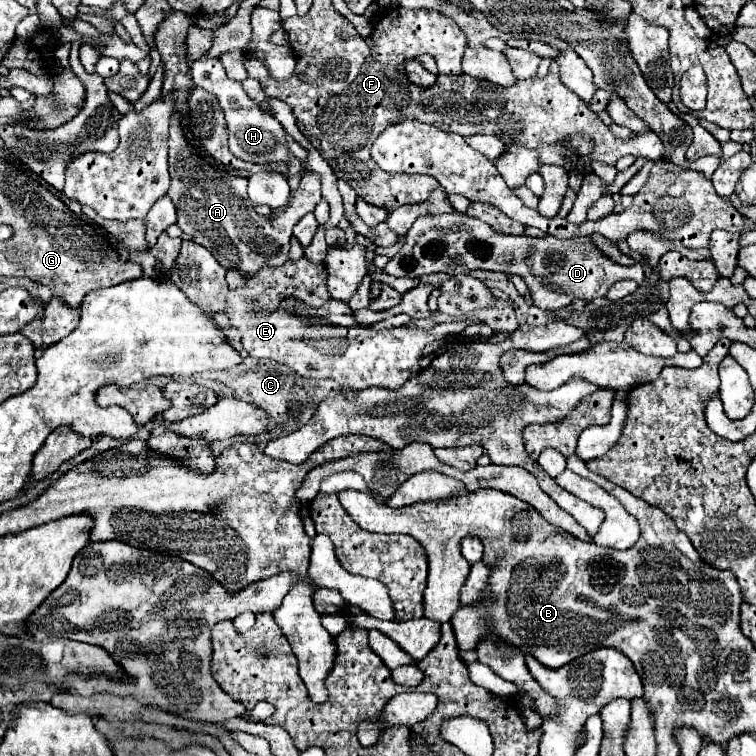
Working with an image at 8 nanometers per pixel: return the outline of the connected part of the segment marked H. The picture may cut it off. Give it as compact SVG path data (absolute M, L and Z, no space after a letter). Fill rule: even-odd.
M201 57L191 65L191 75L197 87L203 87L207 91L213 91L225 111L227 119L227 131L229 131L229 149L235 157L249 161L249 163L271 163L271 161L283 161L287 163L291 153L285 143L285 129L273 115L263 113L251 97L241 89L241 83L229 79L225 75L225 67L217 57Z

